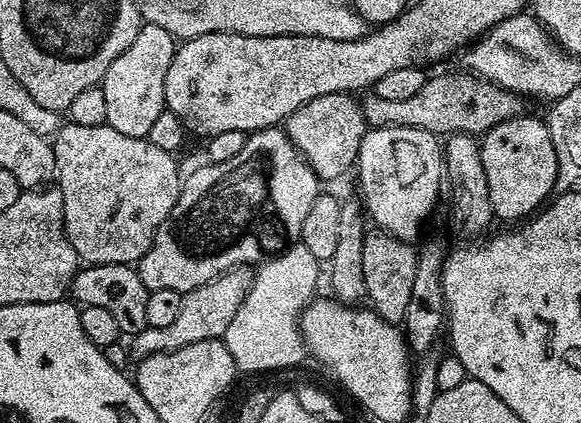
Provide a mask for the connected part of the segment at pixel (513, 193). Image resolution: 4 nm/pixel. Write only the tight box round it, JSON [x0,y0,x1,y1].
[480,113,557,220]

